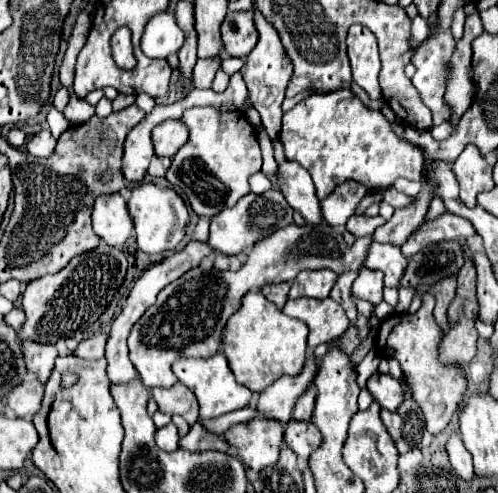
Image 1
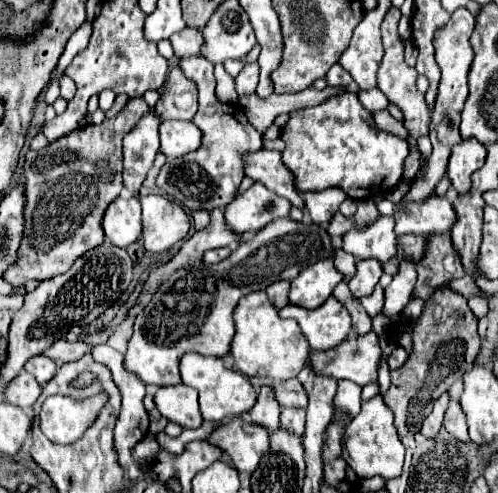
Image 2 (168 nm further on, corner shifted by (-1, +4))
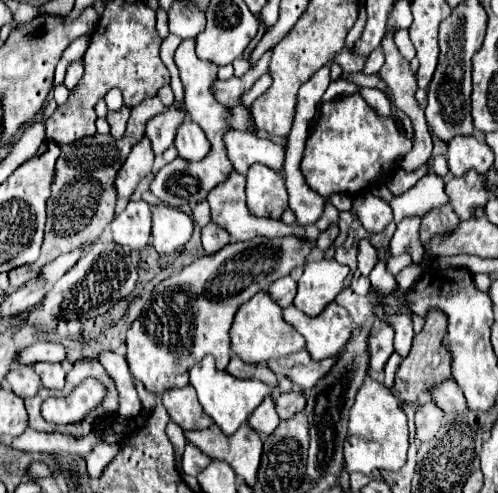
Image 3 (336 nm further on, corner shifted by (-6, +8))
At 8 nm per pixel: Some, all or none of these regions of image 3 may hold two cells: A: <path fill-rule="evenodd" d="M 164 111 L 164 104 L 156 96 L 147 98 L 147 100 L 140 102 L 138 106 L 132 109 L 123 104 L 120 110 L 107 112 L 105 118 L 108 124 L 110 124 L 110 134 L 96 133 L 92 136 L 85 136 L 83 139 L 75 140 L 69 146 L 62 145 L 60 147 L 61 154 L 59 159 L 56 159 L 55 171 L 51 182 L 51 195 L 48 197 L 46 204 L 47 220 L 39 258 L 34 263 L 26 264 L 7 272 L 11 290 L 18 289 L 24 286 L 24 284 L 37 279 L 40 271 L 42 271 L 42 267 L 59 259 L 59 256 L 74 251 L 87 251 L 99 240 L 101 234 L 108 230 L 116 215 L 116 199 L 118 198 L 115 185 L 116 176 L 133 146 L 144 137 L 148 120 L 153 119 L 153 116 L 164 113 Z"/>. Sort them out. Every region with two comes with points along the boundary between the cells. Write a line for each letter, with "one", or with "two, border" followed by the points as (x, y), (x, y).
A: two, border (131, 109), (121, 136), (117, 138), (109, 134)

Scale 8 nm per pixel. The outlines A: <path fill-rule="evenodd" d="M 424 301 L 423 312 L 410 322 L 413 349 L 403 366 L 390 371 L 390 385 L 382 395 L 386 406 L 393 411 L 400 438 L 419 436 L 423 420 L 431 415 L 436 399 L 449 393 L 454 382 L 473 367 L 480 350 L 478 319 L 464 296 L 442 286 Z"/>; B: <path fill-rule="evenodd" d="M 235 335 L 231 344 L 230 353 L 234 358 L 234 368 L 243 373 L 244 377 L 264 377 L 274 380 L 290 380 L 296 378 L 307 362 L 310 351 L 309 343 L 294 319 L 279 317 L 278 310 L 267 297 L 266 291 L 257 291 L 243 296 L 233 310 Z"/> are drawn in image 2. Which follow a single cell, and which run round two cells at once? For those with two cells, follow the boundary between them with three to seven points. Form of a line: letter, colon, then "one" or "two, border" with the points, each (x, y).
A: one
B: one

